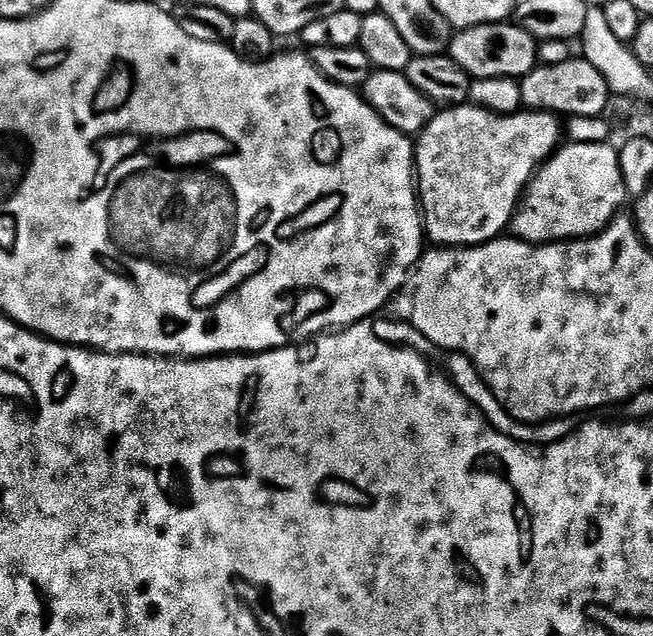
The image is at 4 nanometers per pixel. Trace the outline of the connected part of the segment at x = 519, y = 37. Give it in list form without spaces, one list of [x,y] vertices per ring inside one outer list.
[[[515,22],[461,28],[448,42],[446,54],[472,80],[482,78],[523,78],[537,67],[538,41]]]

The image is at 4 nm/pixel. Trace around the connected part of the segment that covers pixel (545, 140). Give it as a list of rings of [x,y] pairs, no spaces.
[[[521,110],[513,114],[513,116],[499,116],[493,112],[486,114],[486,130],[472,130],[472,134],[438,134],[438,178],[440,178],[440,190],[446,190],[446,204],[444,204],[444,212],[452,214],[452,226],[448,232],[454,232],[452,236],[452,245],[454,248],[471,248],[481,244],[488,244],[491,240],[497,239],[501,235],[503,228],[507,229],[521,201],[522,195],[527,189],[531,179],[536,175],[541,164],[556,151],[562,140],[562,124],[559,119],[551,112],[533,112],[531,110]]]

